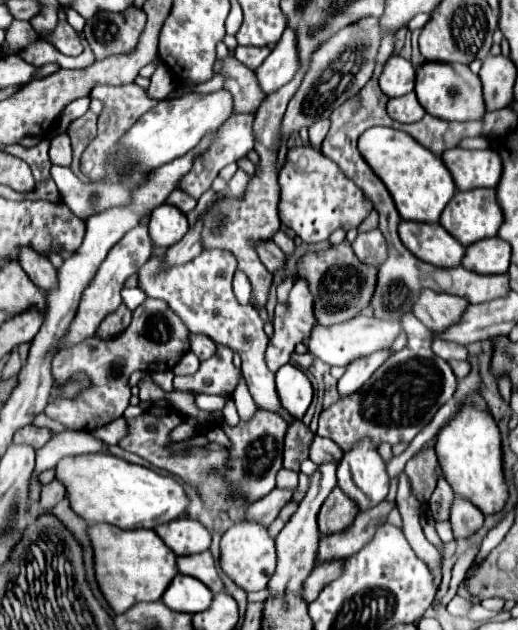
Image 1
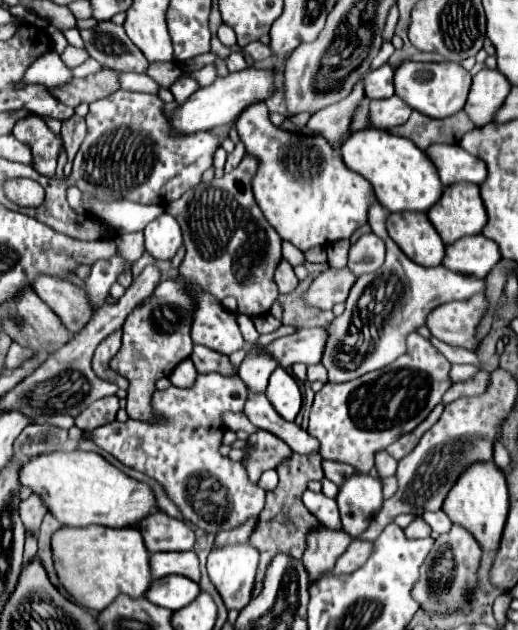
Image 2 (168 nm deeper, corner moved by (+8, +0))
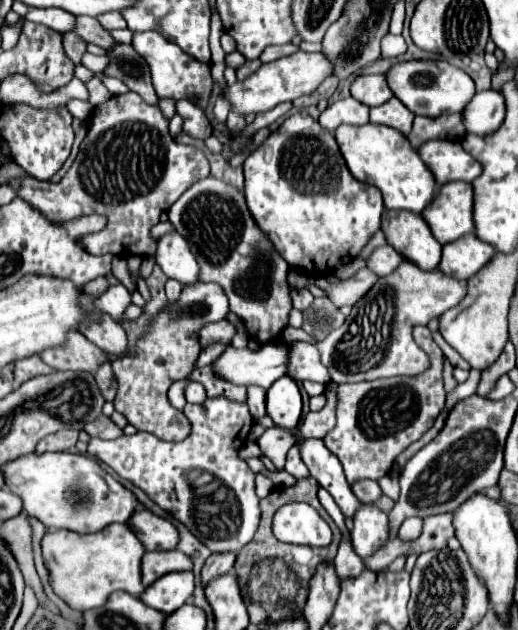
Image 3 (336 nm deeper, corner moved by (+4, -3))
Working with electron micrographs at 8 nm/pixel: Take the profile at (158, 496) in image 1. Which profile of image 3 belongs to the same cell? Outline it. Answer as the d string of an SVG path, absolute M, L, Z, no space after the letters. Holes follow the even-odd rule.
M44 452L20 456L2 466L6 486L18 494L24 508L32 518L38 518L52 528L66 528L78 534L100 532L112 522L128 522L136 512L138 498L114 480L96 458L70 452Z

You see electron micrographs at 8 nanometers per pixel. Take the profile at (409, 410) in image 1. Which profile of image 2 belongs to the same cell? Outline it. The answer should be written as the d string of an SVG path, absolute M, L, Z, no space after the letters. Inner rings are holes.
M412 333L408 335L408 351L392 365L346 383L326 383L314 397L308 425L308 433L320 441L322 459L348 463L356 471L368 473L374 467L374 455L378 451L386 449L402 435L416 429L428 417L428 413L442 401L442 395L452 385L448 373L450 373L448 359L428 339L424 339L418 333Z

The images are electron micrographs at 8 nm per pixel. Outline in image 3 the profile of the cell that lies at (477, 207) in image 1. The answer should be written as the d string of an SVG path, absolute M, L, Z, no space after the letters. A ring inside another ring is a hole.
M468 182L440 186L434 200L422 212L440 244L454 242L474 232L474 190Z

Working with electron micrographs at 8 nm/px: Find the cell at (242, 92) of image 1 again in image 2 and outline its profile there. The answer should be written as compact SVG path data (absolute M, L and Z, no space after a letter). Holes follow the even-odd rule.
M254 103L254 107L244 109L244 113L236 119L236 129L242 143L246 145L246 153L258 159L258 169L252 177L254 199L260 211L264 213L266 221L276 229L276 233L284 241L290 241L300 251L308 251L314 245L326 247L340 239L350 239L352 233L368 221L368 209L376 201L370 181L346 169L338 151L334 151L332 159L332 147L322 135L292 133L274 127L268 119L268 107L264 103Z

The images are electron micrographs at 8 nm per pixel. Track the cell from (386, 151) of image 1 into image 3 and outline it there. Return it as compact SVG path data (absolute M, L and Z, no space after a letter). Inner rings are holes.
M364 124L364 126L340 126L336 130L336 142L348 164L352 176L360 182L372 184L382 192L384 206L388 210L410 210L420 214L436 196L436 178L422 162L412 144L394 128Z

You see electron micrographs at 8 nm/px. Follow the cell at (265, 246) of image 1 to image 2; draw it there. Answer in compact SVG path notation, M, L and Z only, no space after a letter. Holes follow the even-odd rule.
M282 261L280 267L276 269L276 283L282 295L292 293L298 287L298 277L294 275L294 269L286 261Z

